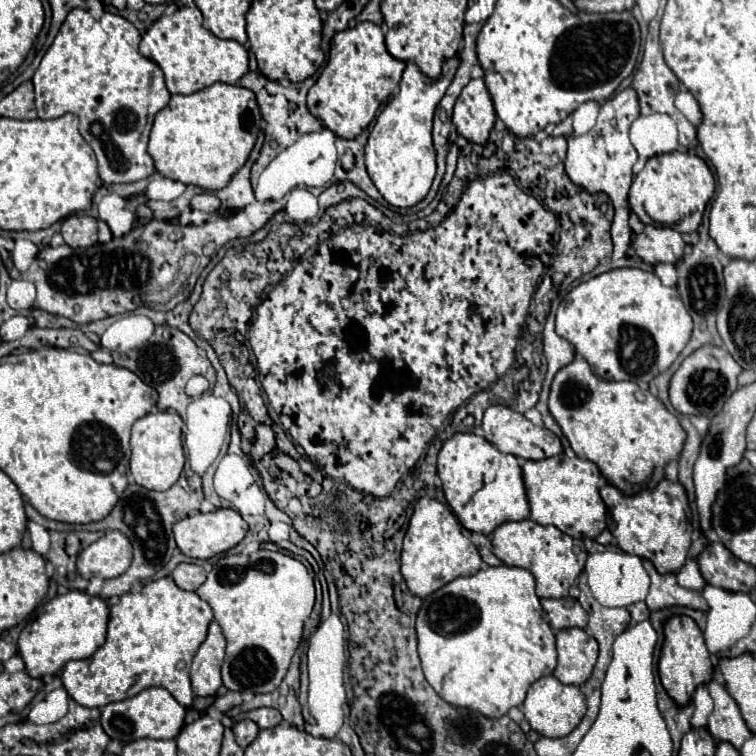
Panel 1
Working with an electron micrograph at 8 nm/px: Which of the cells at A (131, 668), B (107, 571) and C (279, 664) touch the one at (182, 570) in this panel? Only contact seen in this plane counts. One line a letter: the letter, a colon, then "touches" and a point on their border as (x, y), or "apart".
A: touches (179, 586)
B: apart
C: touches (203, 582)

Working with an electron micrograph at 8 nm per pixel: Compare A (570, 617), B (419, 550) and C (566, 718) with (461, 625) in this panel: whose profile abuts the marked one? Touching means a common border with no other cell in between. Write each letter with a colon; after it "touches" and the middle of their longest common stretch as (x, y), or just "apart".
A: touches (546, 616)
B: touches (451, 581)
C: touches (531, 684)

